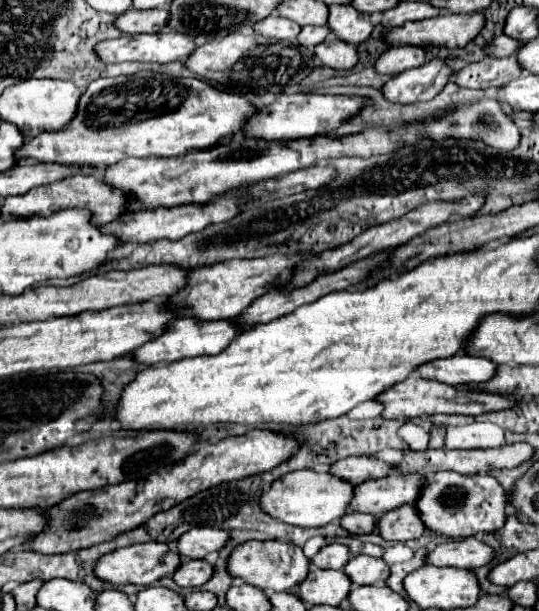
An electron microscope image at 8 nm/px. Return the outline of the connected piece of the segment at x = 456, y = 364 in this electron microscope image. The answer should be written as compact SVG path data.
M455 354L453 358L429 362L427 366L417 368L423 378L439 380L453 386L467 386L467 384L483 384L493 378L497 366L487 358L477 358L469 354Z

